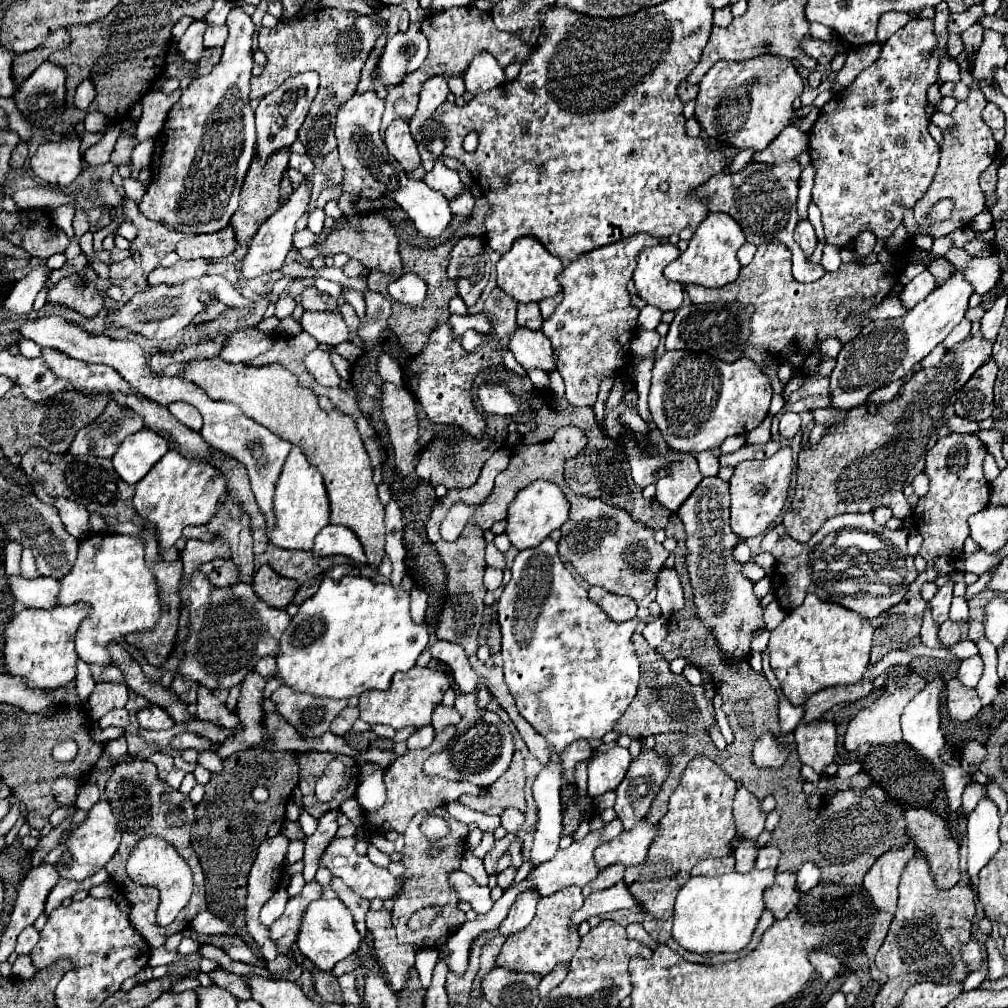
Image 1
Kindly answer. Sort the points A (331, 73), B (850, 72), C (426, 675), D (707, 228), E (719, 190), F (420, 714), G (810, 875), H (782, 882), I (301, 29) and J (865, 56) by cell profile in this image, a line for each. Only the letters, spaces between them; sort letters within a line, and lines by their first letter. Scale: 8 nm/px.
A I
B J
C F
D
E
G
H

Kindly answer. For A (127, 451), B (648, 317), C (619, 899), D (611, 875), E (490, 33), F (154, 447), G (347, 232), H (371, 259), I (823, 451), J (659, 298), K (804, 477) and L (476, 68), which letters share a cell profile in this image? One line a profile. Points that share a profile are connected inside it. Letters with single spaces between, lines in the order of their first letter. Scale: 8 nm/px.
A F
B
C
D
E
G H
I K
J
L

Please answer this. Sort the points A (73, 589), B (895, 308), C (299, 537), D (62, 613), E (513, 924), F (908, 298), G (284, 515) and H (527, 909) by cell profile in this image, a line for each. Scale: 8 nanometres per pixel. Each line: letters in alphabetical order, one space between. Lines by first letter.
A
B
C G
D
E H
F

